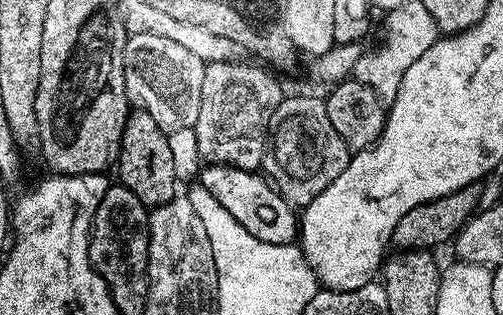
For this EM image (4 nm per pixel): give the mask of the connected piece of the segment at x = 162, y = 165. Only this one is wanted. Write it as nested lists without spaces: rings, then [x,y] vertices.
[[[141,110],[131,111],[124,126],[122,149],[118,151],[116,169],[121,187],[132,190],[136,198],[153,210],[162,204],[167,204],[176,195],[174,187],[178,184],[178,168],[174,165],[174,148],[170,145],[171,137],[162,128],[156,118]]]

